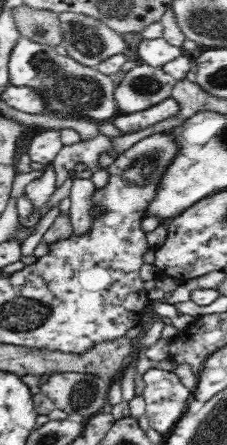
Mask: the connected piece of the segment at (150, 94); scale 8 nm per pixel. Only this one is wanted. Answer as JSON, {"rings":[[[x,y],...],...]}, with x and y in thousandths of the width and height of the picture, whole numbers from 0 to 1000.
{"rings":[[[630,139],[555,162],[507,196],[502,220],[520,247],[546,256],[586,256],[753,227],[758,198],[775,184],[780,178],[709,151]]]}

